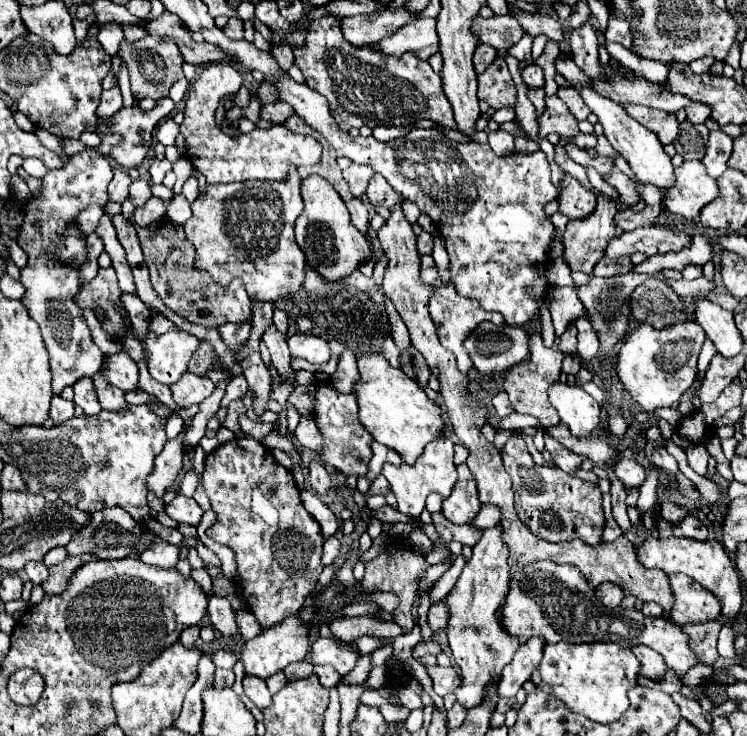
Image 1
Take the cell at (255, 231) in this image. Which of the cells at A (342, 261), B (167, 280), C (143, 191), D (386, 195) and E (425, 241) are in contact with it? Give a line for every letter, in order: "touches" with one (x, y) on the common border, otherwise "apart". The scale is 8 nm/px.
A: touches (294, 225)
B: touches (207, 271)
C: apart
D: apart
E: apart

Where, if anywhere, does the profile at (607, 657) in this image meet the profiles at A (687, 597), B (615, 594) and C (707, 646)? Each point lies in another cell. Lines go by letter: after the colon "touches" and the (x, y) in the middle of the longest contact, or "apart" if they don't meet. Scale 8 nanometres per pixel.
A: apart
B: apart
C: apart

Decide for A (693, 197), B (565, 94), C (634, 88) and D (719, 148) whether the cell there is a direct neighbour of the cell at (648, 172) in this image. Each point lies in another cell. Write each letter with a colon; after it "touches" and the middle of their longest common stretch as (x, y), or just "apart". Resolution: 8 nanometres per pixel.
A: touches (673, 181)
B: touches (581, 97)
C: touches (603, 95)
D: apart

